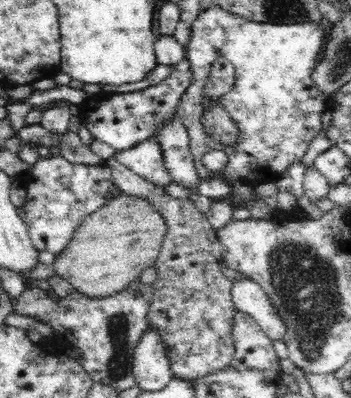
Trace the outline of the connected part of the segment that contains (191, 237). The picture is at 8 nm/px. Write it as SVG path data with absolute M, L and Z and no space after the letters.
M114 157L107 159L104 164L112 170L112 181L120 188L120 194L145 198L166 221L167 231L158 258L153 264L156 266L156 279L151 284L153 294L147 321L148 326L162 337L173 374L178 379L191 381L222 370L228 366L235 353L233 320L236 309L231 295L232 280L222 273L220 260L210 253L210 245L217 240L216 231L188 197L174 198L168 195L164 187L138 176L130 168L118 163Z

